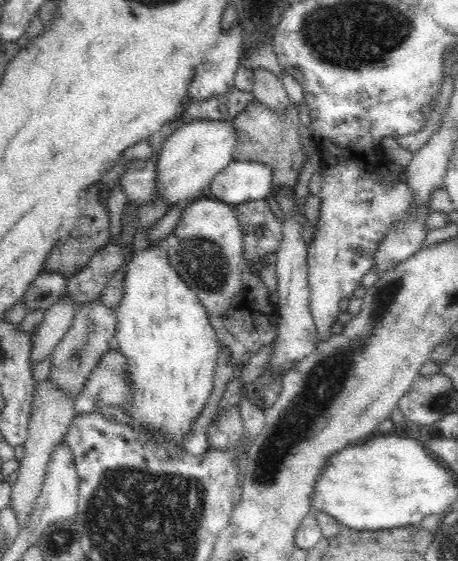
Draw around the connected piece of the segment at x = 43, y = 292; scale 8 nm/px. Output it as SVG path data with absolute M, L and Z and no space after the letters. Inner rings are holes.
M43 270L27 288L23 303L31 311L45 311L66 292L67 282L67 277L62 273Z

